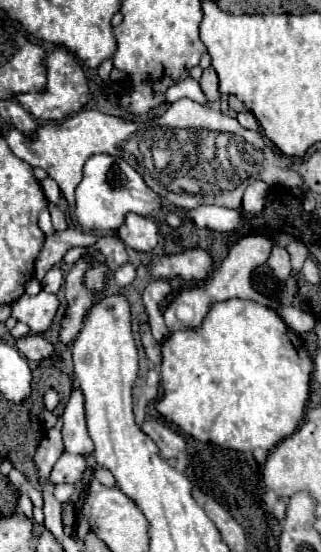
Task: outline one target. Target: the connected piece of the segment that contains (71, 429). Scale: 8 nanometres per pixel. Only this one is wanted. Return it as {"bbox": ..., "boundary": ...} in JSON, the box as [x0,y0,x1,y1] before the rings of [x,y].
{"bbox":[61,389,93,455],"boundary":[[[73,389],[69,401],[65,403],[61,419],[63,419],[65,451],[73,453],[73,455],[89,455],[93,451],[93,441],[87,433],[83,393],[79,389]]]}

